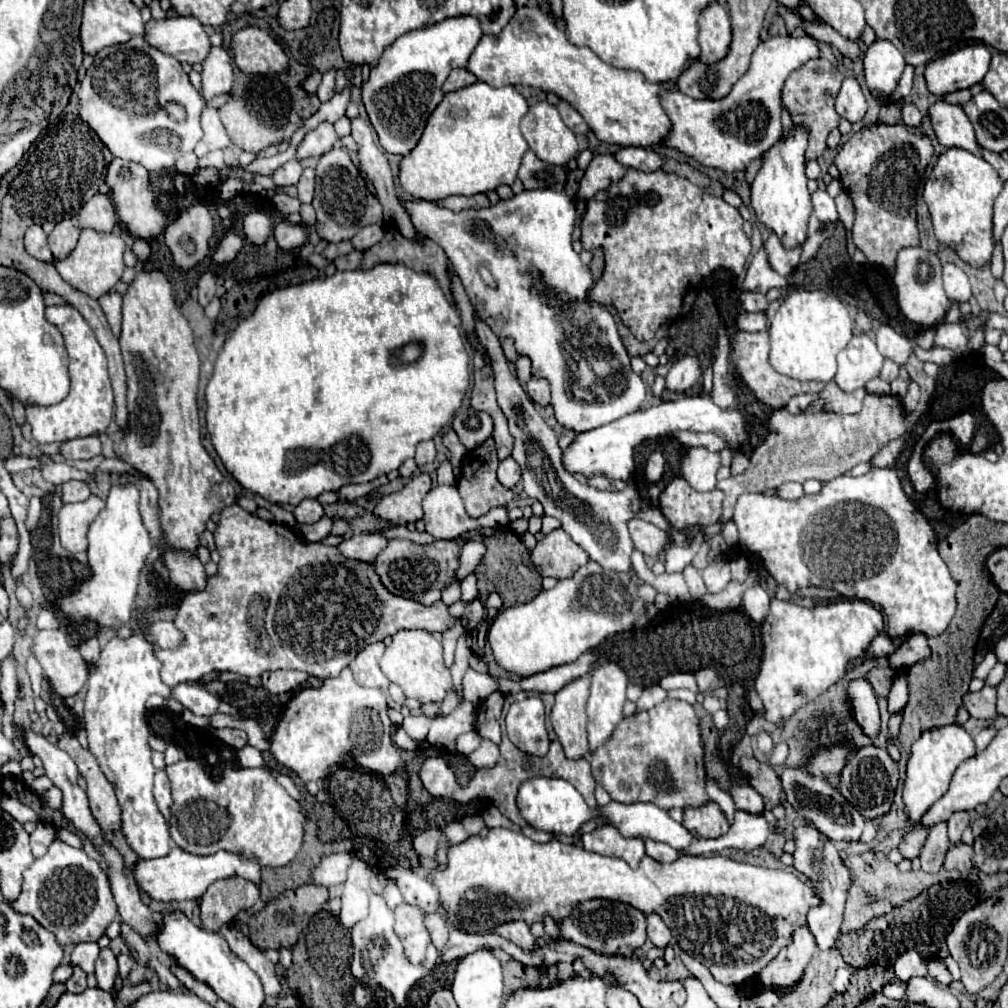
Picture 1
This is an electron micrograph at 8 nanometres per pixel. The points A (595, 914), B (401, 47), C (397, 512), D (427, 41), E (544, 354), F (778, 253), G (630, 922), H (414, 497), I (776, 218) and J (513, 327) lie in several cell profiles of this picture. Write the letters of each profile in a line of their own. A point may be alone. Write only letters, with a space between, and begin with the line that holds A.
A G
B D
C H
E J
F
I

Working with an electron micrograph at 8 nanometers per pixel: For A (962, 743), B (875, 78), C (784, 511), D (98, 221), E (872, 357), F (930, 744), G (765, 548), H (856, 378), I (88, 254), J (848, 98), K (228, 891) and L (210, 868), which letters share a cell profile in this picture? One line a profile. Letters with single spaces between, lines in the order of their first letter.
A F
B
C G
D
E H
I
J
K
L

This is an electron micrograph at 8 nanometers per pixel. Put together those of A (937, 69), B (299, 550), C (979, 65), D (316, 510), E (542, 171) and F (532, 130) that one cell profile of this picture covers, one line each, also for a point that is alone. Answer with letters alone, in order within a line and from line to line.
A C
B
D
E
F

